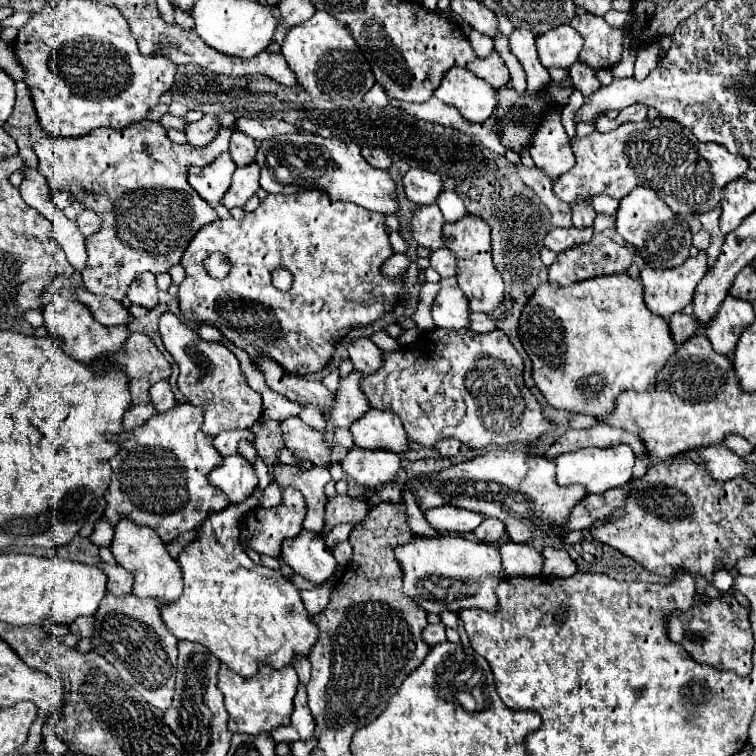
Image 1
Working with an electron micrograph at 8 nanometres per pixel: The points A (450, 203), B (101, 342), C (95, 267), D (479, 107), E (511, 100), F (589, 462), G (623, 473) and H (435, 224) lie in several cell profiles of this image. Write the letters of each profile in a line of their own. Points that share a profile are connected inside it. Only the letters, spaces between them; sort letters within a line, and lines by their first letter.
A
B
C
D
E
F G
H

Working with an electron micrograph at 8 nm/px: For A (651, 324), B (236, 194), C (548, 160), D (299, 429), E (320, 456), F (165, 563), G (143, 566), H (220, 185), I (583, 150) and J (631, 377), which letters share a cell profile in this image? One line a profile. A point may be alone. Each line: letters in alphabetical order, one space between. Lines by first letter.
A J
B
C
D E
F G
H
I

